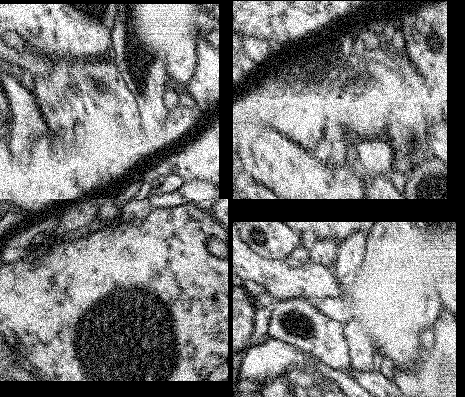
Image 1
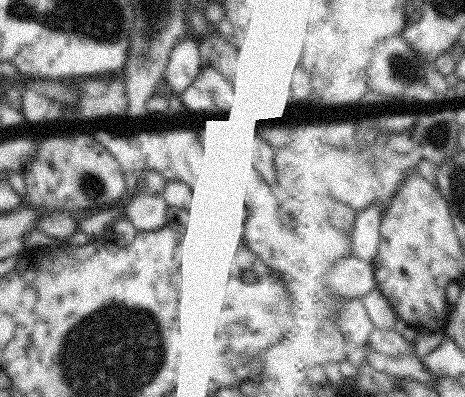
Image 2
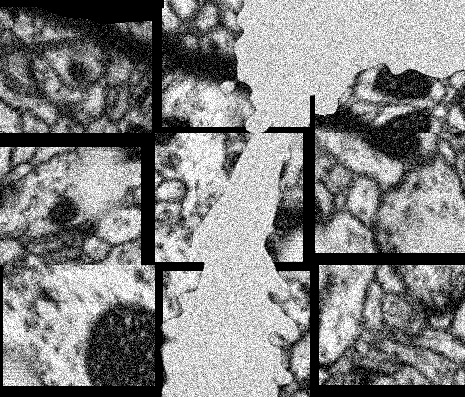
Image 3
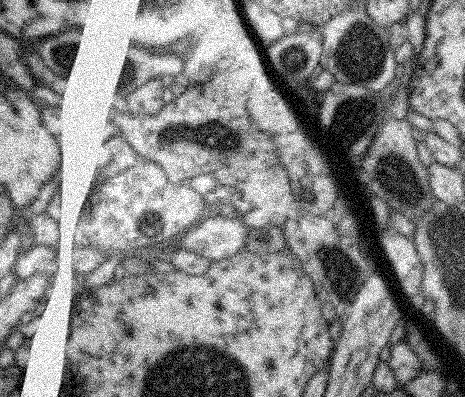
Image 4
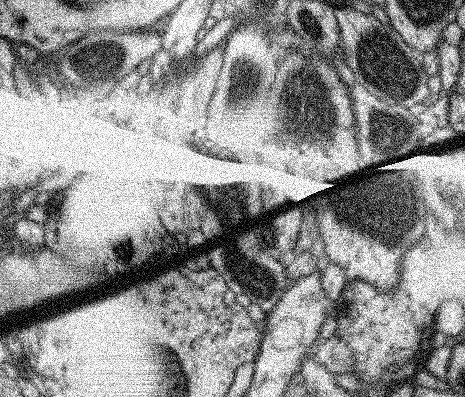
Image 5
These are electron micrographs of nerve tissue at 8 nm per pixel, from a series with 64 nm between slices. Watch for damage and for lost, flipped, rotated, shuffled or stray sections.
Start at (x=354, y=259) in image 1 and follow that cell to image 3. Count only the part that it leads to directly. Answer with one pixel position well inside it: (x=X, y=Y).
(x=364, y=200)

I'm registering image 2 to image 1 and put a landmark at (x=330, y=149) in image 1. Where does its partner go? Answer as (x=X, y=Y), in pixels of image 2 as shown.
(x=360, y=148)

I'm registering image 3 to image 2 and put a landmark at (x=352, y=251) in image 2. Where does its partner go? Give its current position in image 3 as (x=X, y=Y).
(x=351, y=213)

